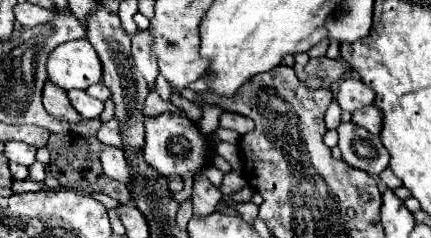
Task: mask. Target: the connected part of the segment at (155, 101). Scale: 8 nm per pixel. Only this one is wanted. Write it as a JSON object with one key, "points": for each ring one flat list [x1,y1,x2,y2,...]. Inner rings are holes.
{"points":[[156,91,149,92,146,97,146,115,144,117,157,116,166,111,182,113,182,110,172,103,162,100]]}

